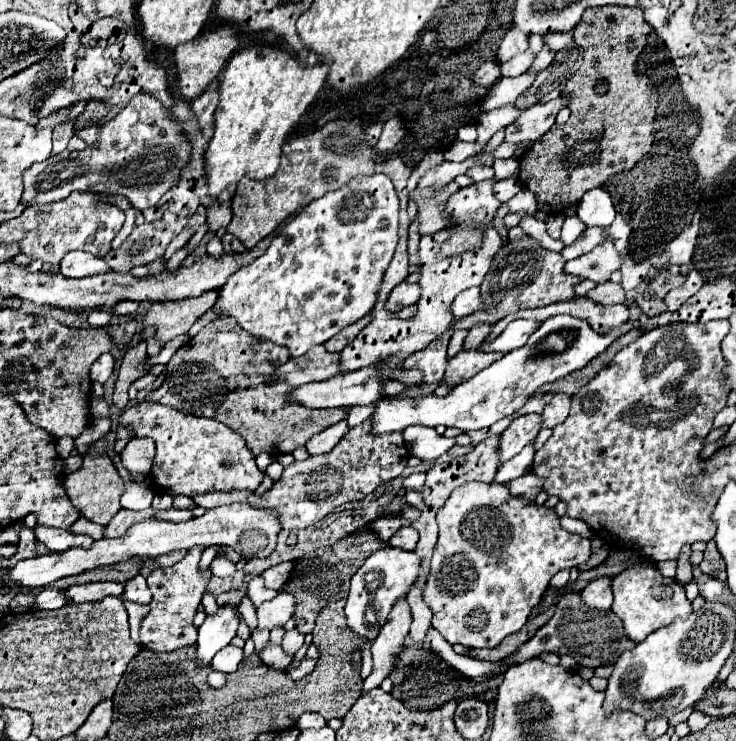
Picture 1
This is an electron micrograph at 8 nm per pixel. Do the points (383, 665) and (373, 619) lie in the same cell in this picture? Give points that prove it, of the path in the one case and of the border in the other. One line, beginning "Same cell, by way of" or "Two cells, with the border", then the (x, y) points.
Two cells, with the border (363, 680), (366, 680), (373, 671), (372, 643), (375, 642), (380, 631), (387, 623), (387, 618), (393, 604), (401, 596), (406, 596)

